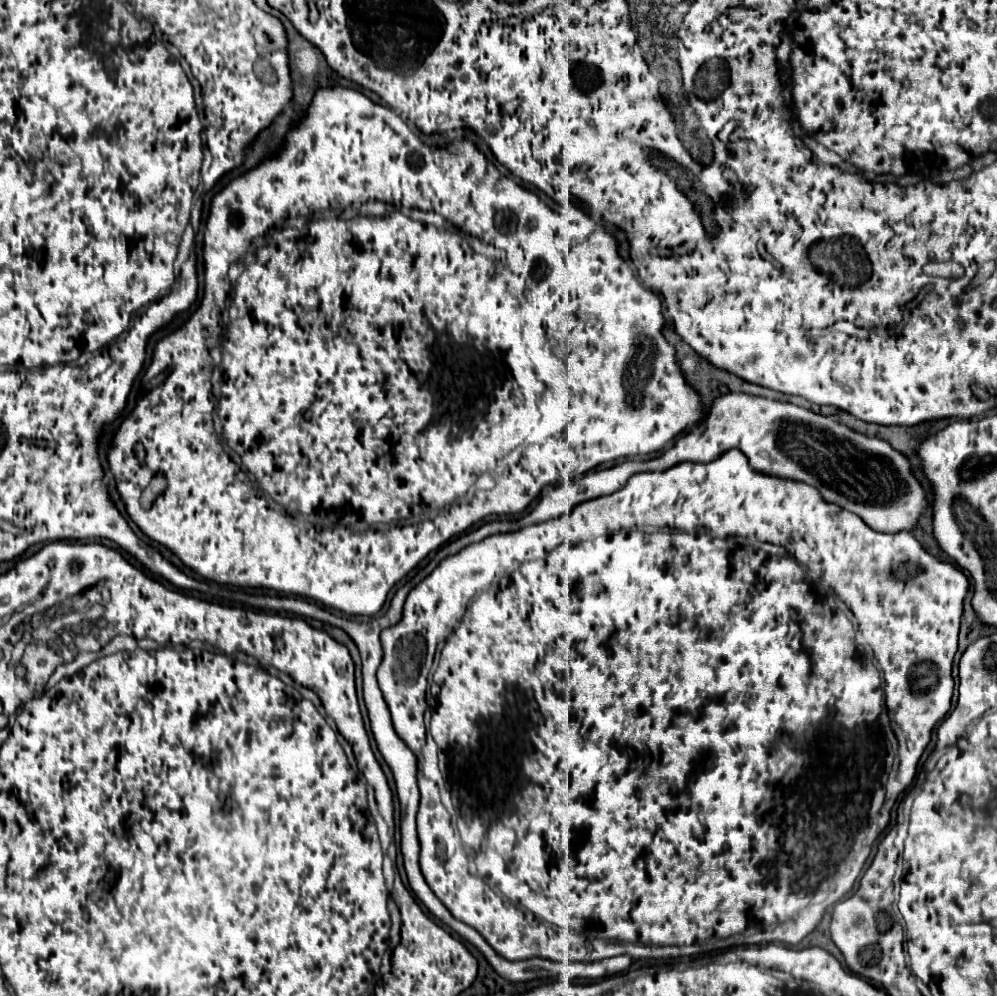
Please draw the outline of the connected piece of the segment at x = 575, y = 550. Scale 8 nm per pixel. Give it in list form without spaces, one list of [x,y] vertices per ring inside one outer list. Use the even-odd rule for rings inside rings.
[[[736,448],[724,452],[722,456],[712,460],[712,464],[678,464],[676,468],[670,468],[670,470],[664,470],[664,472],[636,474],[618,492],[586,500],[584,504],[578,504],[570,514],[576,516],[576,536],[596,536],[596,540],[584,540],[584,544],[568,544],[568,540],[564,540],[564,544],[556,544],[556,548],[552,548],[552,536],[556,536],[556,524],[548,524],[548,522],[542,522],[542,524],[536,524],[536,526],[526,526],[526,528],[516,530],[516,532],[492,534],[492,536],[488,536],[488,538],[484,538],[476,544],[466,546],[462,552],[444,558],[436,566],[436,570],[428,578],[424,578],[408,594],[400,622],[386,628],[380,636],[382,648],[384,648],[384,660],[378,668],[378,684],[380,684],[380,690],[386,698],[386,704],[390,708],[392,724],[394,724],[396,734],[406,742],[406,746],[410,750],[414,750],[418,760],[417,780],[421,795],[420,812],[417,814],[417,830],[421,847],[419,864],[428,886],[442,900],[442,904],[452,912],[452,916],[456,920],[460,920],[460,922],[472,926],[474,930],[478,930],[488,940],[488,944],[500,956],[504,956],[506,960],[526,960],[526,958],[536,958],[538,956],[538,958],[548,958],[548,960],[558,960],[558,962],[594,962],[594,960],[612,958],[612,956],[620,956],[620,954],[628,954],[632,958],[676,958],[676,956],[690,956],[690,954],[698,954],[698,952],[712,952],[712,950],[722,950],[722,948],[732,948],[732,946],[742,946],[742,944],[768,944],[768,942],[798,944],[804,936],[808,936],[820,924],[826,908],[832,906],[834,902],[838,902],[846,892],[852,890],[854,880],[858,878],[858,874],[862,871],[870,855],[872,844],[884,831],[884,800],[886,800],[884,798],[886,796],[884,788],[886,788],[888,772],[892,770],[894,752],[900,746],[900,750],[898,750],[900,768],[898,768],[898,774],[896,774],[896,780],[900,782],[900,790],[896,790],[896,792],[900,794],[914,780],[920,756],[924,754],[924,750],[930,742],[930,734],[932,734],[934,724],[945,718],[951,709],[952,690],[954,690],[952,662],[954,662],[954,654],[958,650],[962,600],[968,592],[966,574],[960,568],[956,568],[954,564],[948,564],[948,562],[942,562],[942,560],[936,560],[934,556],[930,556],[920,546],[920,542],[906,530],[896,532],[896,534],[874,532],[860,516],[856,516],[852,512],[846,512],[844,508],[838,508],[836,504],[830,504],[830,502],[822,500],[822,496],[816,488],[812,488],[804,482],[798,482],[798,480],[776,478],[776,476],[772,478],[772,476],[756,472],[748,464],[748,458]],[[441,644],[444,644],[444,646],[442,646],[442,652],[440,652],[438,670],[434,674],[432,702],[430,702],[430,712],[432,712],[431,736],[429,732],[427,733],[427,728],[424,728],[426,690],[428,690],[428,674],[430,674],[430,668],[432,668]],[[438,754],[440,754],[440,768],[446,770],[448,784],[450,784],[454,796],[458,798],[458,808],[454,805],[453,798],[445,787],[445,781],[438,767]],[[800,914],[808,916],[808,918],[796,920],[796,924],[784,924],[788,920],[798,918]]]

